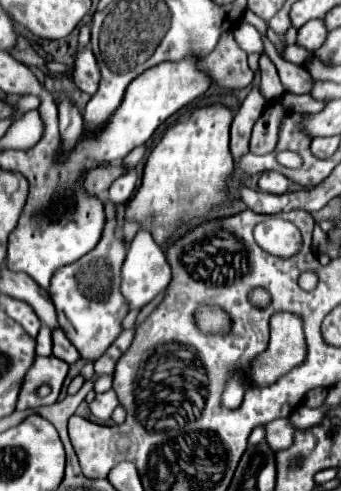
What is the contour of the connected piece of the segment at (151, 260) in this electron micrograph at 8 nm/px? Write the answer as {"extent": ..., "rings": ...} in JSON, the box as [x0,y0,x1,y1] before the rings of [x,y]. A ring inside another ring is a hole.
{"extent":[121,230,173,310],"rings":[[[139,230],[137,236],[133,238],[129,250],[127,250],[127,258],[125,258],[123,268],[121,268],[121,292],[123,292],[123,298],[127,300],[129,308],[131,310],[143,308],[159,292],[167,290],[171,280],[173,280],[173,272],[171,272],[171,266],[165,258],[165,252],[155,244],[153,236],[147,230]]]}

